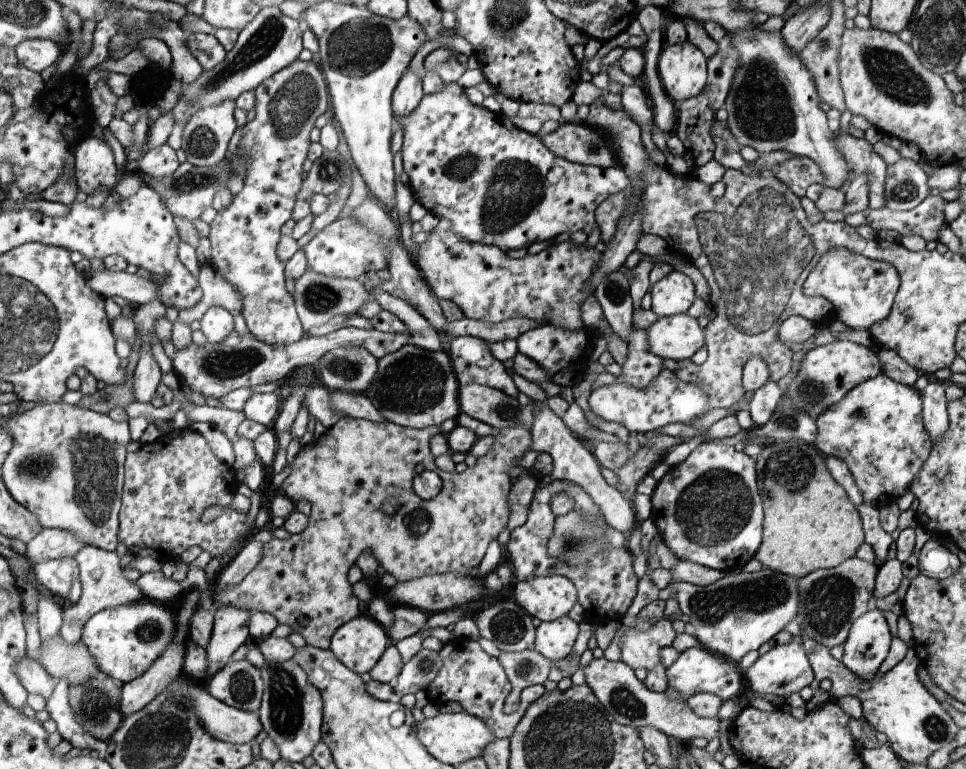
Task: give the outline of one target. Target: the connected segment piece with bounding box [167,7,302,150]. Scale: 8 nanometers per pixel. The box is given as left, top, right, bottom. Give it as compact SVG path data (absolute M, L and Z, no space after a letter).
M278 7L259 9L256 18L241 31L232 50L227 51L227 58L210 70L202 70L200 76L182 89L182 96L172 110L174 126L167 143L178 150L182 144L183 130L188 121L198 110L207 106L218 106L224 100L236 100L243 92L254 91L264 80L282 71L298 58L302 50L302 32L298 22L286 16Z

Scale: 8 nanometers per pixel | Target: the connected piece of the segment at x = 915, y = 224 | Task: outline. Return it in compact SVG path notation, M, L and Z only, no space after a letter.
M928 195L916 208L909 211L866 210L866 225L880 230L897 230L900 236L922 236L925 241L940 238L940 230L948 223L944 218L947 201L940 195Z

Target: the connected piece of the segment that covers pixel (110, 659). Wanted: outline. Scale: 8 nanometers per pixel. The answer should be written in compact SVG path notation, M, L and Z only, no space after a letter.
M138 601L93 614L83 624L79 641L94 658L101 674L130 683L148 671L155 660L163 655L172 643L174 630L174 618L166 608L158 606L158 603Z

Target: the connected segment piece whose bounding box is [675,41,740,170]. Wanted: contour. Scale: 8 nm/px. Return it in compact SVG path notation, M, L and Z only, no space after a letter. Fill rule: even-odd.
M725 41L719 45L718 52L708 60L708 84L704 86L704 90L692 98L682 100L678 105L678 124L675 127L675 134L683 141L686 152L684 152L684 160L689 166L695 170L697 167L704 166L713 159L715 144L710 134L712 122L717 118L717 112L723 108L723 104L732 88L732 80L734 80L734 72L738 70L738 62L740 62L740 54L736 48L732 48L732 43Z

